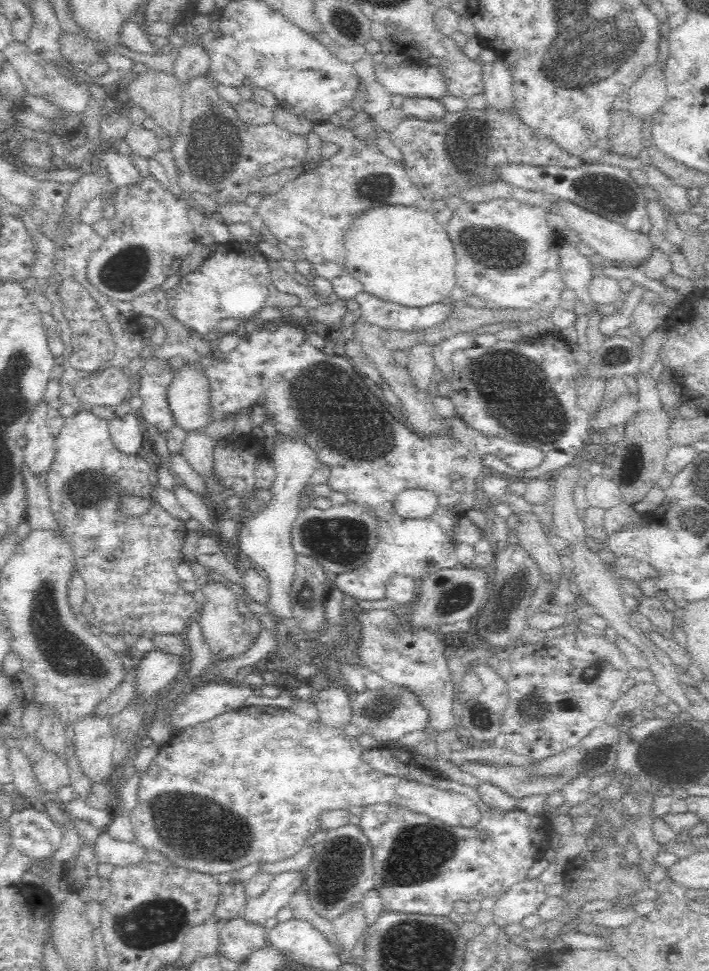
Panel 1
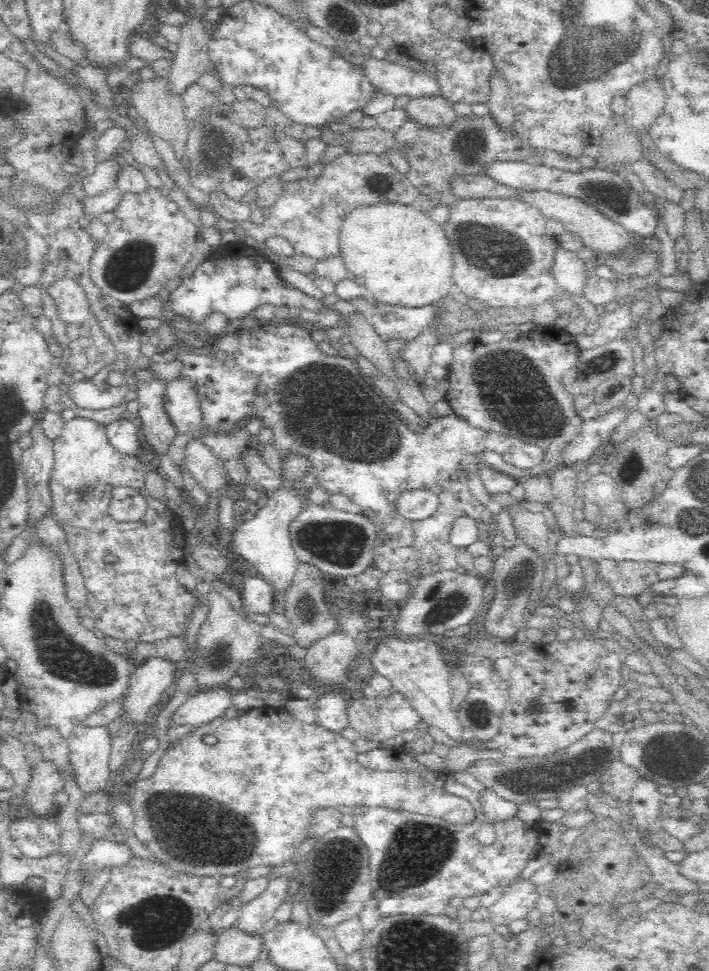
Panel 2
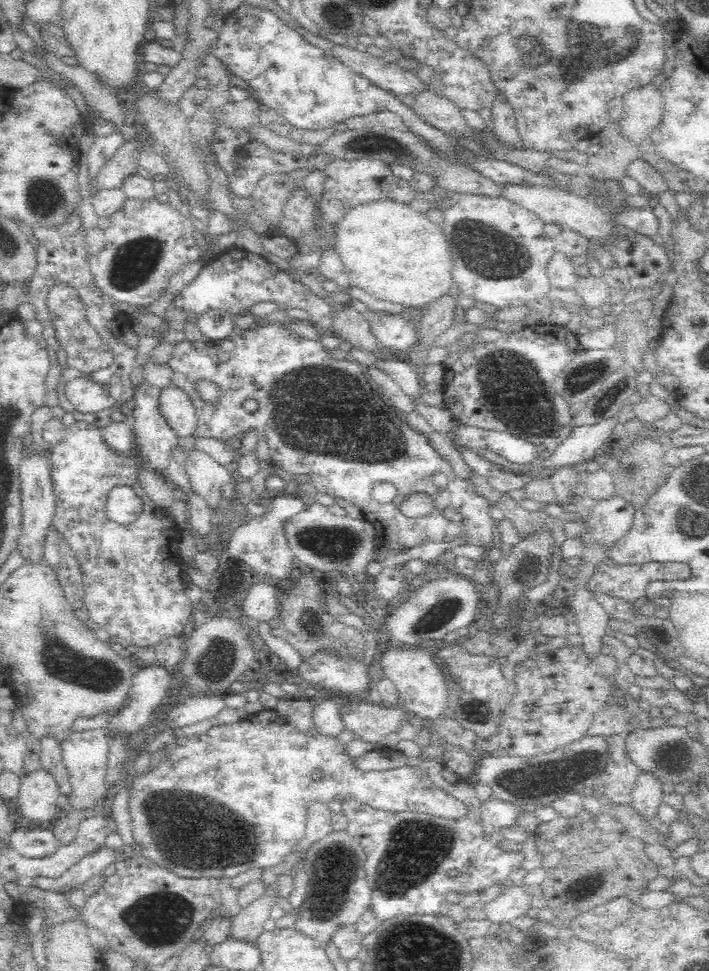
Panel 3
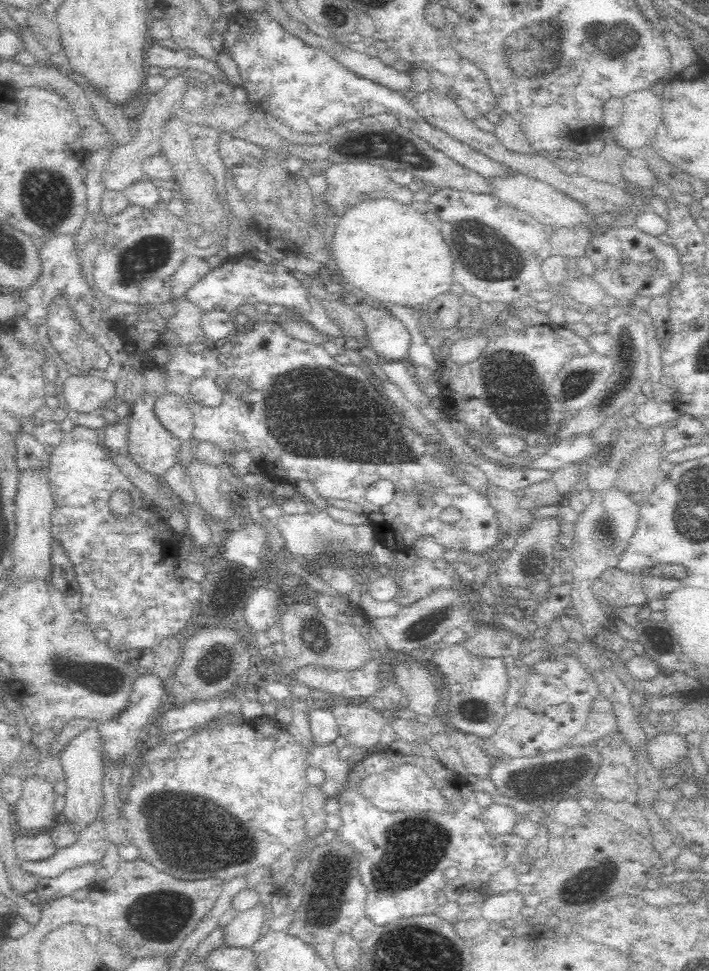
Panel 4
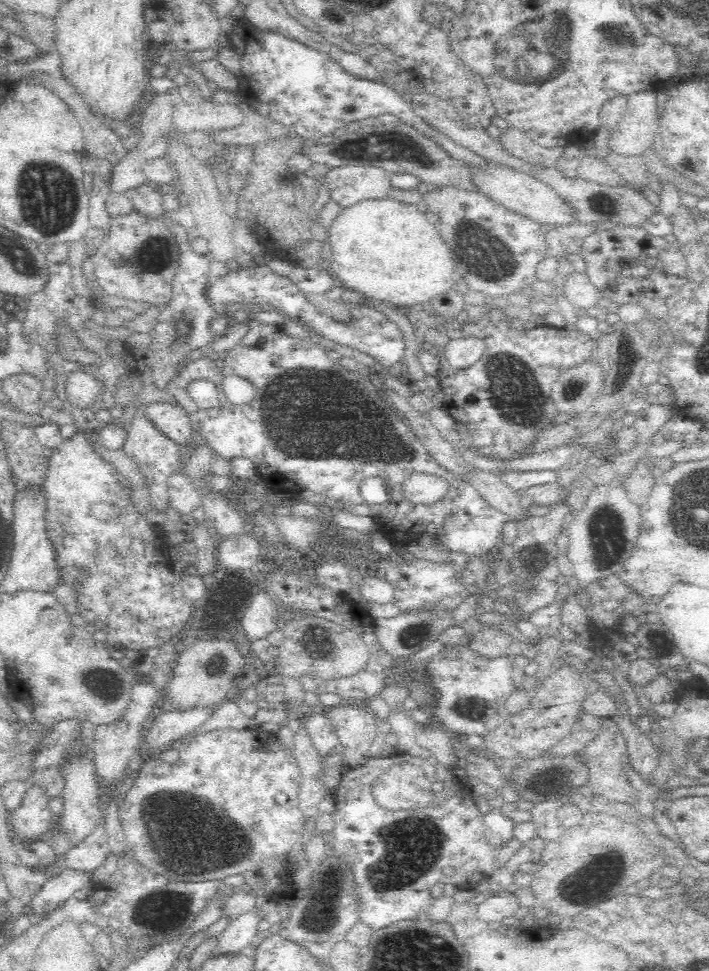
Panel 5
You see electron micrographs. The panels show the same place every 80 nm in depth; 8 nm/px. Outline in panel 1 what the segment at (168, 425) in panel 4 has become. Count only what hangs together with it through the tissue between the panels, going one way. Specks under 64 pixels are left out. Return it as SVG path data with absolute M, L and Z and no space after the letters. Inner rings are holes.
M187 365L174 373L166 399L174 424L186 432L204 430L206 425L209 386L201 372L189 370Z

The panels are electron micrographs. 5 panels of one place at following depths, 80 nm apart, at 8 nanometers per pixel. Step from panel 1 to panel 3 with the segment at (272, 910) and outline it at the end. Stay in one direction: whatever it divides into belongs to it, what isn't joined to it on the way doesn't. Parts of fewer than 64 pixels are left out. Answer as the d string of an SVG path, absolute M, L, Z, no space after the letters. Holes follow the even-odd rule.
M273 884L258 900L241 909L234 918L230 918L228 941L254 942L257 940L258 936L263 934L264 922L271 918L270 912L277 896L277 886Z

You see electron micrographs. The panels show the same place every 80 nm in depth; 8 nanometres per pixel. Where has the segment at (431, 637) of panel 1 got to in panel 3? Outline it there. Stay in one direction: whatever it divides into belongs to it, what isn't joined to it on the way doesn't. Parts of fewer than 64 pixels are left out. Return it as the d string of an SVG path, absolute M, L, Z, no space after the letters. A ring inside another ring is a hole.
M385 645L385 650L381 653L381 668L386 672L386 676L392 680L392 684L398 688L398 692L402 696L399 702L409 716L417 717L439 727L439 733L446 742L459 746L470 757L472 772L474 774L478 772L481 760L488 754L480 748L480 743L463 741L464 729L453 718L449 717L446 708L448 690L444 684L441 666L433 658L433 655L423 648L402 650Z

